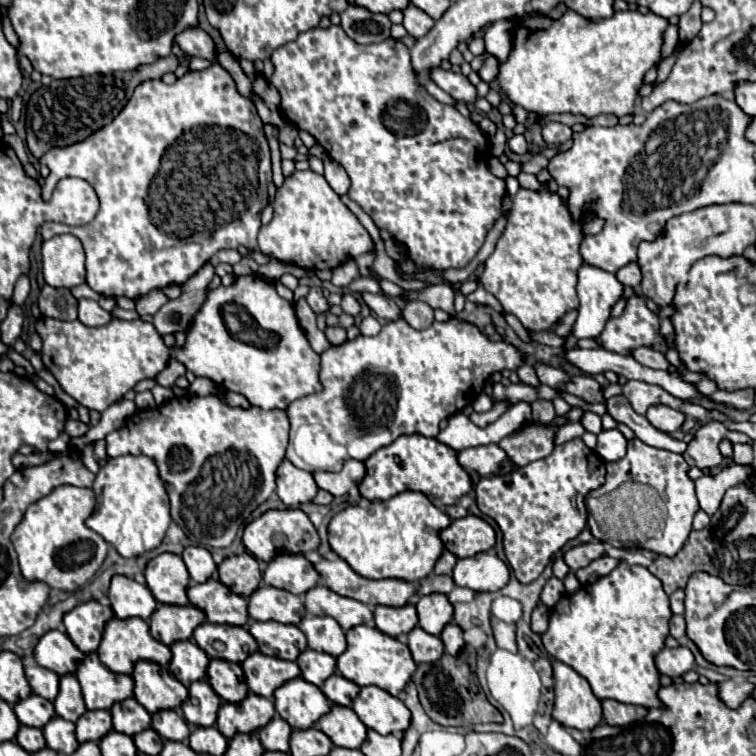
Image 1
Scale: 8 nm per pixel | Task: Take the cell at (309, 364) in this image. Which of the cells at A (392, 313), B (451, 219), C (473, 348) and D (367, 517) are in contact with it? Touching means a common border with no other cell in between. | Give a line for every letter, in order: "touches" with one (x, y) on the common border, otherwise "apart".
A: apart
B: apart
C: touches (311, 393)
D: apart

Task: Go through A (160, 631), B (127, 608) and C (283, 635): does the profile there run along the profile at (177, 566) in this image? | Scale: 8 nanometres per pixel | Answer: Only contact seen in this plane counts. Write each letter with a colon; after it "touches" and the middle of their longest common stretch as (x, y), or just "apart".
A: touches (174, 604)
B: touches (151, 594)
C: apart

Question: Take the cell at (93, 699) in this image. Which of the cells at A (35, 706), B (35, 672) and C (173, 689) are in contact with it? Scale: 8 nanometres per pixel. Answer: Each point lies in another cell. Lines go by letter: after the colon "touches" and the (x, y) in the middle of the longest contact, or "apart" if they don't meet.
A: apart
B: apart
C: touches (133, 684)

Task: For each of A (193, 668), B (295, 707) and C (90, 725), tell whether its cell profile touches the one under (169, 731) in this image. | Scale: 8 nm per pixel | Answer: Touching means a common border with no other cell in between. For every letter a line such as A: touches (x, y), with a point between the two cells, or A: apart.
A: apart
B: apart
C: apart

